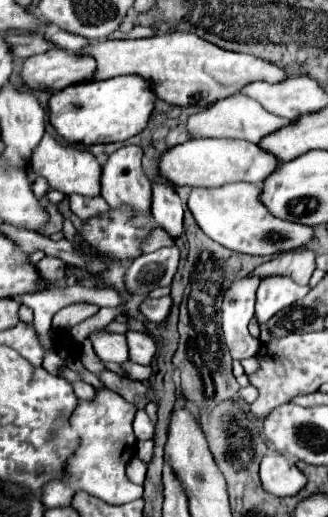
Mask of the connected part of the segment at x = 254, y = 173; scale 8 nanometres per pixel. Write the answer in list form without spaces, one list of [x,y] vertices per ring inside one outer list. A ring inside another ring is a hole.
[[[192,138],[184,144],[168,150],[160,160],[160,174],[180,186],[224,186],[232,182],[250,182],[264,184],[282,162],[272,154],[260,148],[258,144],[246,140],[222,140],[222,138]]]

